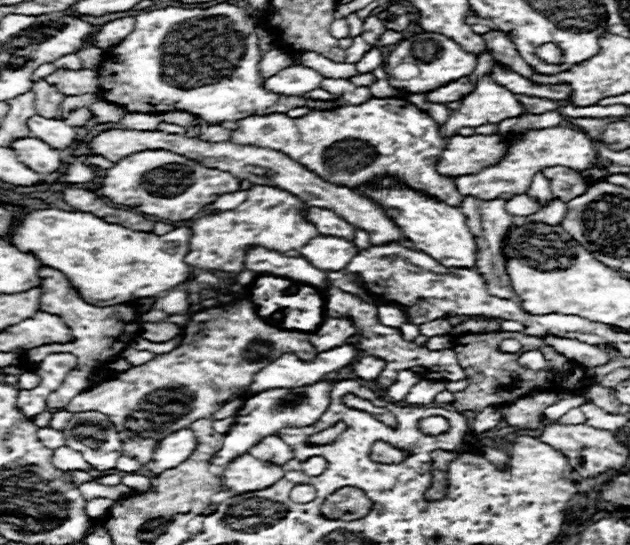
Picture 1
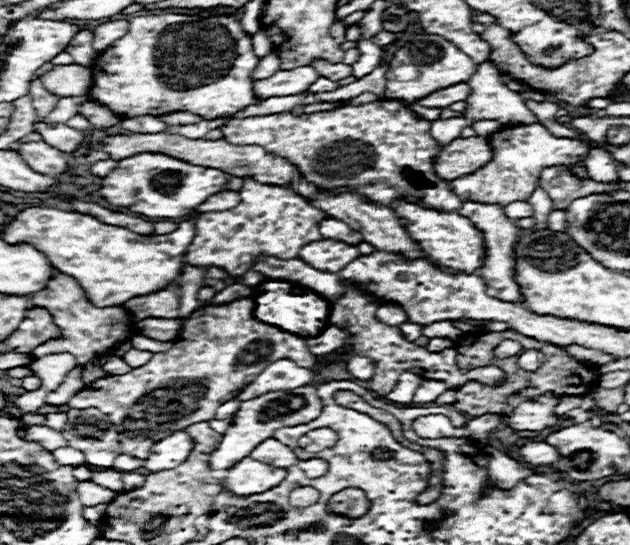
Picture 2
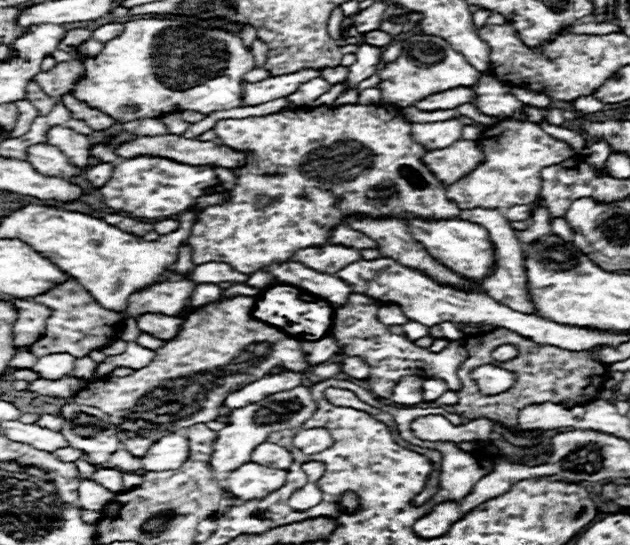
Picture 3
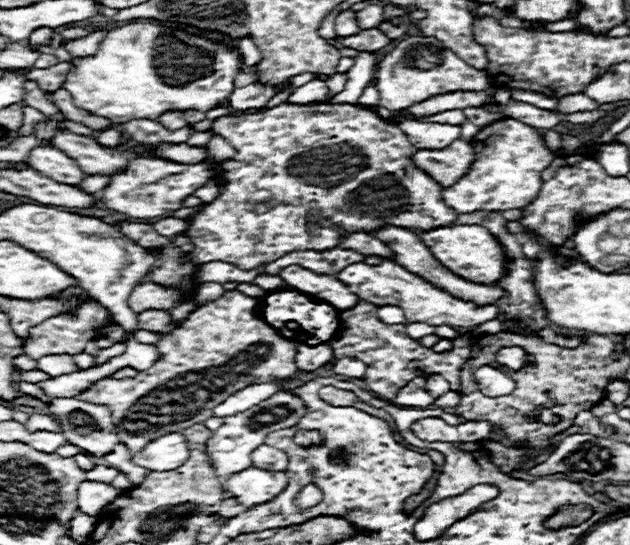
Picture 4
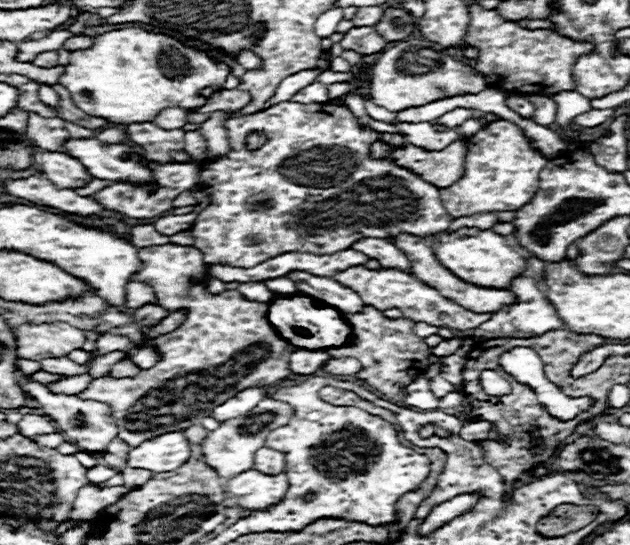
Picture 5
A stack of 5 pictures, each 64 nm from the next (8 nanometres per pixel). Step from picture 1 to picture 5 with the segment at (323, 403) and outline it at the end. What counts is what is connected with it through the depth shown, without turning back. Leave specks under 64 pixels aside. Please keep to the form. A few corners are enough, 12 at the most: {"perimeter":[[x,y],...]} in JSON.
{"perimeter":[[264,398],[226,420],[202,444],[222,478],[254,466],[268,432],[288,424],[294,408]]}

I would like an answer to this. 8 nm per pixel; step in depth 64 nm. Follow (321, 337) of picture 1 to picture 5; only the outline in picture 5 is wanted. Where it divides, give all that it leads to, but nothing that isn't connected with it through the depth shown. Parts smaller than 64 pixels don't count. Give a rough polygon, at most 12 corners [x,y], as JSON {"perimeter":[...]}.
{"perimeter":[[296,348],[294,374],[314,374],[330,360],[328,350]]}

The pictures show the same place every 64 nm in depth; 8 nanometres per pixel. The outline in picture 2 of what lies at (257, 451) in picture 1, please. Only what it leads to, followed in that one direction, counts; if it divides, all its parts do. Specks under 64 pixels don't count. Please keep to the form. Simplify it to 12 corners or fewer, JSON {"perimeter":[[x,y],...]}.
{"perimeter":[[276,438],[260,442],[250,456],[288,468],[298,462],[292,448]]}

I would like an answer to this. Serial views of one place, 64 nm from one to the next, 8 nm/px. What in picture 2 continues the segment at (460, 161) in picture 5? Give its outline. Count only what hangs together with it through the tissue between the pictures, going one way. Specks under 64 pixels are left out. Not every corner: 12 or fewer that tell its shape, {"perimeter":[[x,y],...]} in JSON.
{"perimeter":[[484,136],[454,138],[436,156],[436,174],[454,180],[494,156]]}

